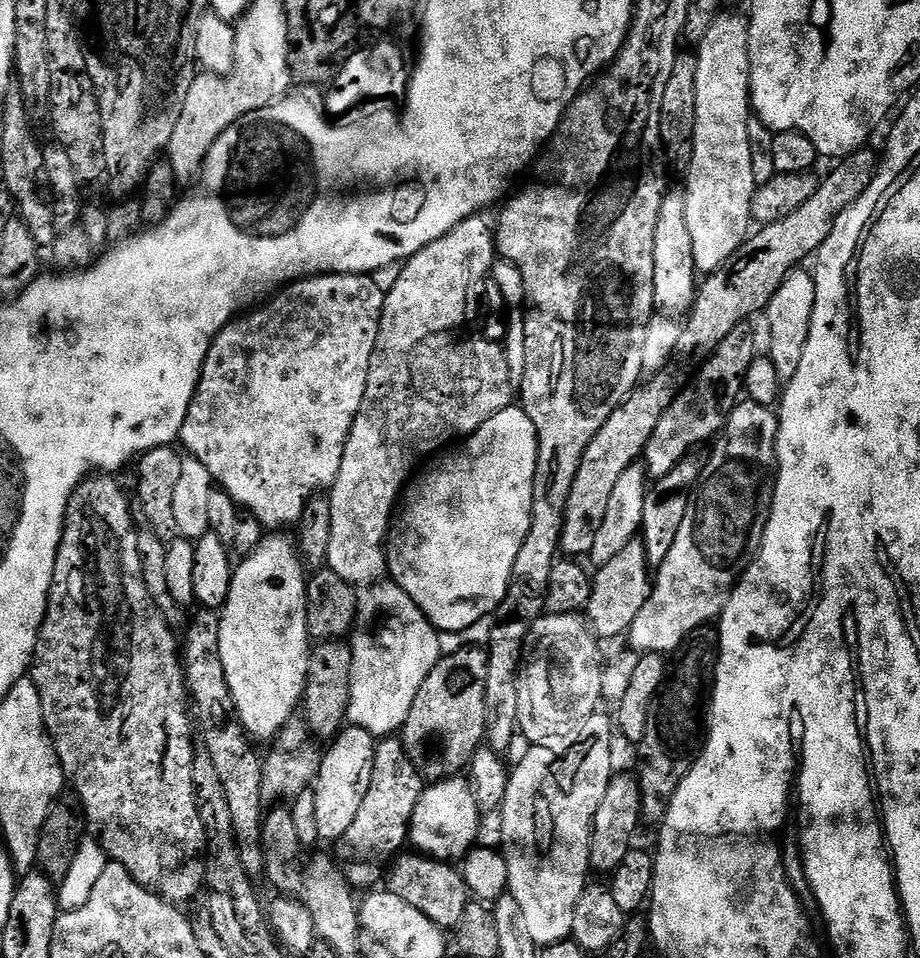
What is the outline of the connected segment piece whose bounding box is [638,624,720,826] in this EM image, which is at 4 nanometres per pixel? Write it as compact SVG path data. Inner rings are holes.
M704 624L691 632L667 661L664 681L652 700L650 714L646 718L646 734L638 745L638 779L642 794L640 815L645 825L656 826L663 821L678 786L702 751L714 683L713 673L719 659L720 629L712 624Z

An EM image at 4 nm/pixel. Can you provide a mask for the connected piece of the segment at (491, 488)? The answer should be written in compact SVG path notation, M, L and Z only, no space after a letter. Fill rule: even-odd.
M513 406L502 410L498 414L494 414L494 418L482 422L482 426L478 426L478 430L473 436L467 437L455 450L445 451L439 457L441 460L437 468L432 468L429 472L424 473L421 471L407 485L406 491L402 496L402 503L398 508L398 519L391 529L386 545L388 549L388 572L394 583L413 599L414 603L424 612L425 618L437 630L441 632L460 632L475 629L479 625L480 620L484 617L491 617L495 613L496 607L502 602L502 598L508 589L508 583L512 581L514 558L518 558L518 550L522 550L522 546L526 542L526 534L530 530L537 454L538 442L536 441L534 422L530 422L530 418L524 413L523 407Z

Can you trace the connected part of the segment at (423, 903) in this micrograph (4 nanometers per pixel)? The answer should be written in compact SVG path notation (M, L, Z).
M423 854L411 855L401 855L391 865L386 876L387 891L398 894L402 902L410 902L414 910L422 910L422 914L426 914L426 918L430 918L430 922L434 922L439 928L456 930L470 901L468 883L464 880L463 871L443 860L434 860Z

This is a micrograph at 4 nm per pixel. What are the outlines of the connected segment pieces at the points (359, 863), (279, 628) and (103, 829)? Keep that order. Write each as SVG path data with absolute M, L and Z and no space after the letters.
M381 739L374 754L374 774L370 778L370 790L366 790L366 798L358 809L350 830L346 830L346 834L342 834L342 838L334 844L334 855L353 889L368 890L379 885L376 884L379 880L381 883L390 861L408 840L408 827L412 821L414 806L418 806L418 798L425 787L424 777L406 754L403 739Z
M265 535L251 555L235 565L230 594L219 613L222 670L226 670L226 682L230 686L236 717L249 737L265 742L271 741L280 727L297 715L308 681L308 580L297 545L293 541L291 544L284 536L287 535Z
M89 478L77 488L68 503L68 512L64 516L64 533L60 539L60 548L56 552L56 565L52 589L48 595L48 609L44 615L44 625L36 639L36 654L30 665L30 678L36 683L38 694L42 698L44 725L48 727L48 737L56 747L60 764L70 788L80 795L79 803L84 809L87 827L100 839L99 847L115 863L126 866L126 870L142 885L157 896L177 905L184 906L199 894L206 884L206 841L204 823L198 814L196 791L192 781L192 763L198 755L192 749L194 720L190 715L190 693L184 679L182 652L178 647L177 633L168 625L160 613L160 607L150 598L146 582L142 578L142 558L138 550L140 532L132 521L134 508L128 505L128 496L120 489L116 478Z

